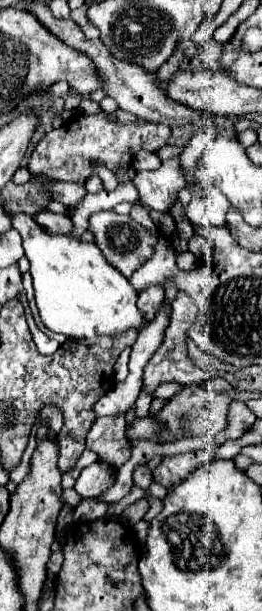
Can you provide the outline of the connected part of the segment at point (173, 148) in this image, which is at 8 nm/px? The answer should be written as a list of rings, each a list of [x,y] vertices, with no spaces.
[[[166,144],[166,146],[164,146],[162,150],[158,150],[156,154],[158,154],[158,158],[160,158],[162,162],[166,162],[166,160],[170,160],[170,158],[180,156],[180,154],[182,154],[182,146],[178,146],[178,144]]]

